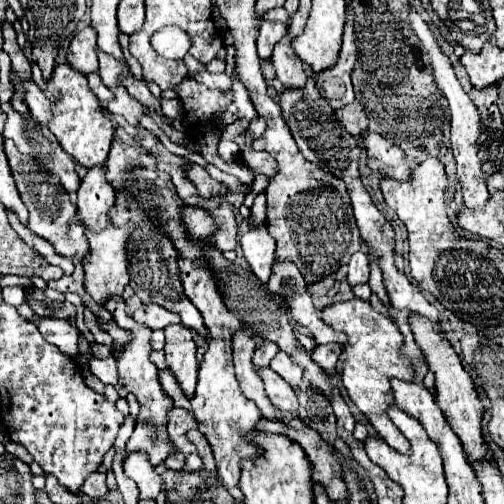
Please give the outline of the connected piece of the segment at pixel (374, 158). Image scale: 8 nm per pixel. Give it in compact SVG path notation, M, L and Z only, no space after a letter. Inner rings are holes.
M363 130L361 138L369 154L369 160L367 160L369 168L379 170L395 180L409 178L409 166L405 164L405 154L397 144L391 144L381 134L375 134L369 130Z

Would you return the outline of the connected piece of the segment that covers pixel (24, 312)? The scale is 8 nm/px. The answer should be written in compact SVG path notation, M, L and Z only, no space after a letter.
M27 302L21 304L17 310L19 310L19 314L21 314L23 318L29 318L31 322L35 322L37 328L39 328L39 332L43 334L43 338L45 338L47 342L55 344L63 354L75 356L75 354L79 352L79 350L77 350L79 330L77 330L73 324L69 324L67 320L37 316Z

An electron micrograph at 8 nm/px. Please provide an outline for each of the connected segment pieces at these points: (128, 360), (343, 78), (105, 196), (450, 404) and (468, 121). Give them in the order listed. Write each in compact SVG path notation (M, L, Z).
M113 296L105 302L105 308L113 314L113 320L129 320L125 324L125 330L131 334L131 342L125 346L117 346L111 344L113 350L113 358L117 360L117 368L119 368L119 382L125 386L127 392L133 392L141 404L141 412L137 416L137 424L135 430L125 446L125 458L133 452L145 452L149 462L153 466L157 466L159 462L165 462L165 458L173 452L173 446L167 440L167 410L173 406L171 398L165 394L161 382L159 382L159 370L157 366L151 362L149 354L151 354L151 330L135 320L131 320L131 316L127 316L125 312L125 300L121 296Z
M345 24L343 46L341 46L341 52L339 52L335 66L317 74L319 84L327 86L327 88L319 88L319 94L323 98L327 98L333 108L341 108L355 98L353 86L351 86L351 70L355 64L355 54L357 52L355 52L353 28L347 28L347 24Z
M103 166L89 168L77 190L77 222L101 230L109 220L109 210L115 204L115 190L107 182Z
M419 314L409 316L409 324L413 326L413 334L417 338L417 346L421 346L421 352L425 354L429 370L435 374L435 400L439 408L443 410L449 426L463 442L463 450L469 458L483 458L487 456L487 448L483 446L481 436L481 416L483 416L483 404L477 398L475 386L471 376L463 370L459 356L451 348L449 340L443 334L437 334L437 326L429 322L427 318L421 318Z
M411 4L407 6L407 12L409 12L409 26L413 28L413 32L417 34L417 38L421 40L423 48L425 48L427 54L429 54L435 84L439 86L439 90L441 90L441 92L445 94L445 98L449 100L449 108L451 108L451 148L453 148L455 162L457 162L457 178L459 178L461 188L463 188L463 202L465 202L465 206L469 206L469 208L483 208L483 204L485 204L487 198L489 198L489 192L487 192L487 186L485 186L485 172L481 170L481 160L477 158L477 138L479 138L479 134L481 134L479 112L477 112L475 104L471 102L471 98L465 94L465 90L461 88L459 80L455 78L455 72L453 72L451 62L449 62L449 58L443 54L443 50L439 48L439 44L437 44L433 32L429 30L427 22L419 16L419 12L417 12Z

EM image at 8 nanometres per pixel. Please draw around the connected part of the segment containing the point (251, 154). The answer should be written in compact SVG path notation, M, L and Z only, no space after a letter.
M249 132L239 134L239 136L235 138L235 142L239 144L239 156L245 164L249 164L253 170L263 172L263 174L269 176L269 178L275 174L275 168L277 168L277 166L275 166L273 158L271 158L267 152L259 152L251 147L253 138L249 136Z

